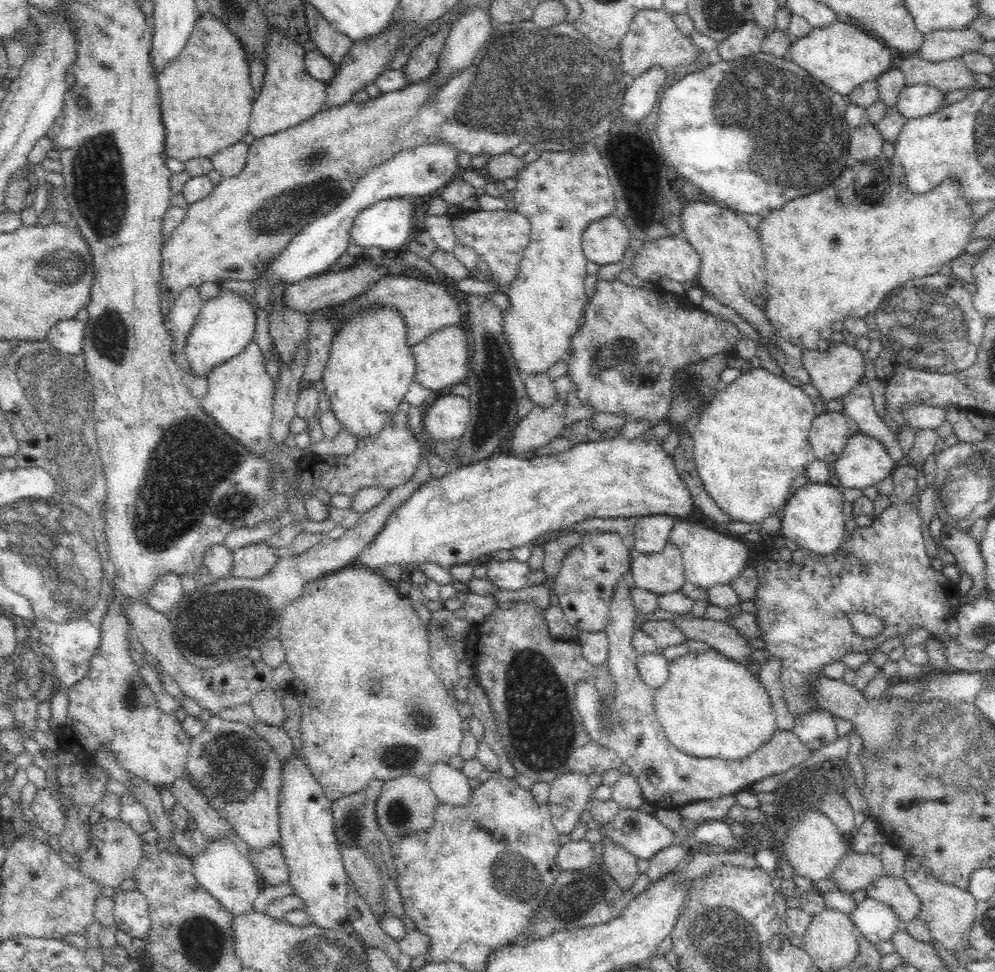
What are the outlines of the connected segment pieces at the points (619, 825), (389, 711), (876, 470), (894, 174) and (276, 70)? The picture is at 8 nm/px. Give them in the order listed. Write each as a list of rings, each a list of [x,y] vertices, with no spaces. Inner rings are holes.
[[[620,809],[610,822],[599,828],[599,831],[602,836],[609,838],[616,846],[625,848],[636,858],[642,860],[649,860],[662,848],[678,842],[673,832],[656,817],[654,810],[647,812],[642,809]]]
[[[351,565],[339,569],[332,575],[325,575],[306,582],[300,598],[290,602],[282,610],[281,629],[278,637],[285,650],[285,661],[290,665],[290,670],[294,674],[290,690],[294,692],[302,709],[299,733],[303,744],[303,756],[312,775],[322,785],[325,795],[331,801],[362,790],[371,780],[386,781],[403,774],[428,776],[435,762],[448,763],[451,757],[459,754],[460,742],[464,736],[464,733],[460,731],[460,723],[463,719],[458,714],[454,702],[448,697],[448,690],[431,668],[427,625],[414,611],[412,602],[409,596],[402,596],[398,592],[396,584],[390,582],[381,572]]]
[[[864,432],[852,434],[842,455],[832,464],[837,474],[839,490],[860,489],[877,485],[892,476],[898,463],[894,461],[880,439]]]
[[[894,158],[890,159],[890,194],[886,198],[886,204],[884,202],[874,202],[874,204],[866,204],[858,192],[856,192],[856,182],[852,180],[854,178],[854,170],[852,165],[848,165],[842,169],[838,178],[830,184],[827,188],[822,190],[803,194],[797,196],[792,200],[789,200],[782,206],[771,210],[763,215],[762,221],[759,223],[758,233],[760,237],[760,244],[765,256],[765,289],[766,294],[760,298],[760,301],[764,304],[764,311],[766,311],[766,317],[772,323],[775,331],[784,330],[790,326],[789,330],[792,330],[794,334],[804,334],[804,330],[820,331],[822,328],[828,328],[831,324],[837,320],[843,322],[848,317],[854,317],[863,319],[864,316],[876,315],[881,302],[887,297],[889,293],[898,289],[901,284],[904,284],[912,279],[922,278],[934,273],[938,273],[944,270],[951,260],[954,260],[960,253],[963,252],[965,246],[971,241],[970,234],[974,230],[974,224],[976,224],[976,218],[972,217],[970,210],[972,210],[972,203],[966,201],[964,195],[962,195],[961,184],[956,180],[944,180],[940,186],[936,186],[934,189],[930,189],[924,194],[912,193],[908,189],[904,167],[899,163],[899,160]]]
[[[272,27],[273,29],[267,32],[266,40],[264,40],[264,53],[266,53],[266,58],[263,59],[263,62],[265,63],[266,70],[263,84],[260,88],[260,94],[252,101],[248,132],[255,138],[285,131],[287,128],[308,120],[313,114],[324,110],[326,98],[325,90],[327,83],[323,80],[316,80],[306,71],[306,67],[304,67],[304,56],[307,52],[304,50],[303,44],[295,42],[292,36],[285,36],[280,31],[280,28]]]

